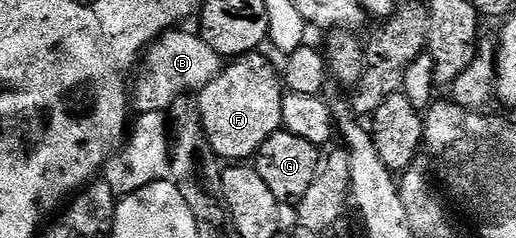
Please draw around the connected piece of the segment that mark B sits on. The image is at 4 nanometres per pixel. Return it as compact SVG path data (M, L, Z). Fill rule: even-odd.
M185 30L164 32L145 49L143 67L136 73L131 84L131 104L138 113L168 113L170 106L179 97L200 93L207 86L207 82L220 74L223 67L221 55L211 50L211 46L207 46L207 42L203 42L203 38L196 31L181 31Z

